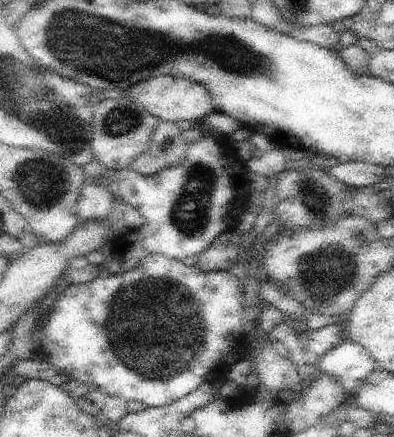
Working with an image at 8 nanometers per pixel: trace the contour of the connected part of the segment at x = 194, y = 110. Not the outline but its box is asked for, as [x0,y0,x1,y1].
[128,76,215,123]

